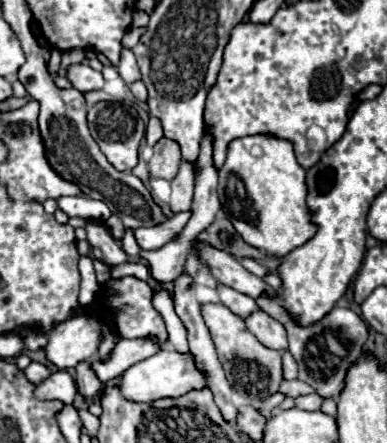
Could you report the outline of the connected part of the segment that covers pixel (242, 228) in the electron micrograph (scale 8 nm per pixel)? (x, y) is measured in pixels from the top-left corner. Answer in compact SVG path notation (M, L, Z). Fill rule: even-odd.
M265 136L237 138L229 144L227 160L219 170L221 210L249 246L283 258L317 232L305 202L305 176L307 172L295 160L291 142Z

